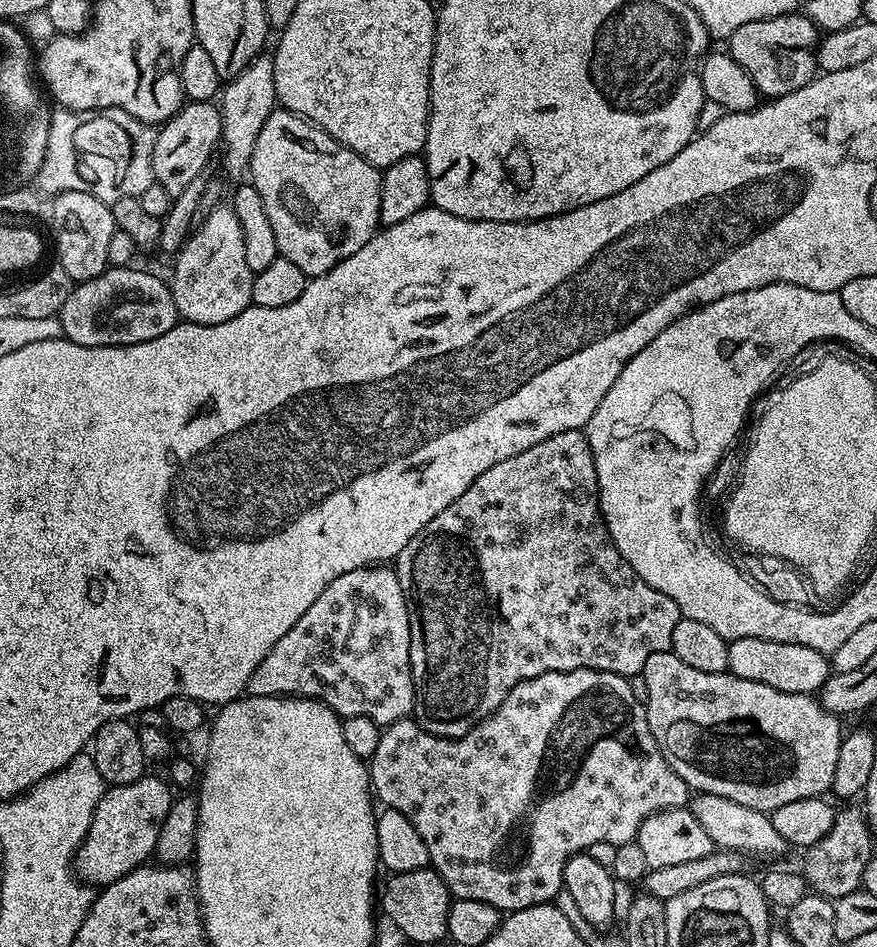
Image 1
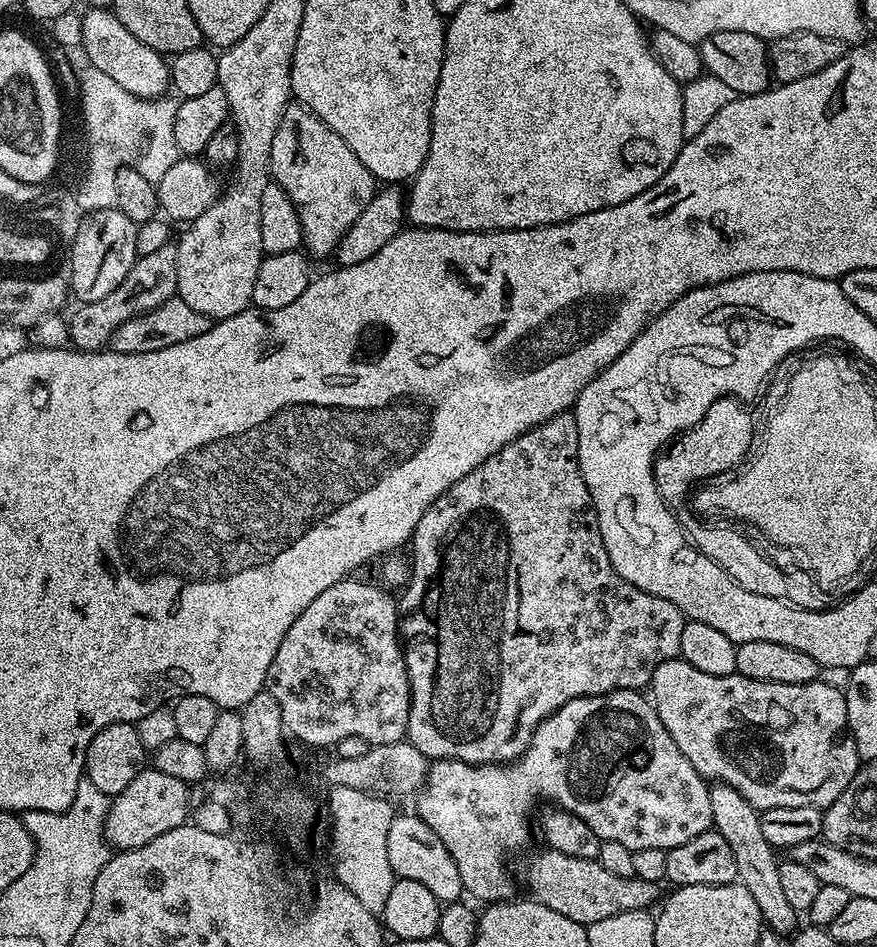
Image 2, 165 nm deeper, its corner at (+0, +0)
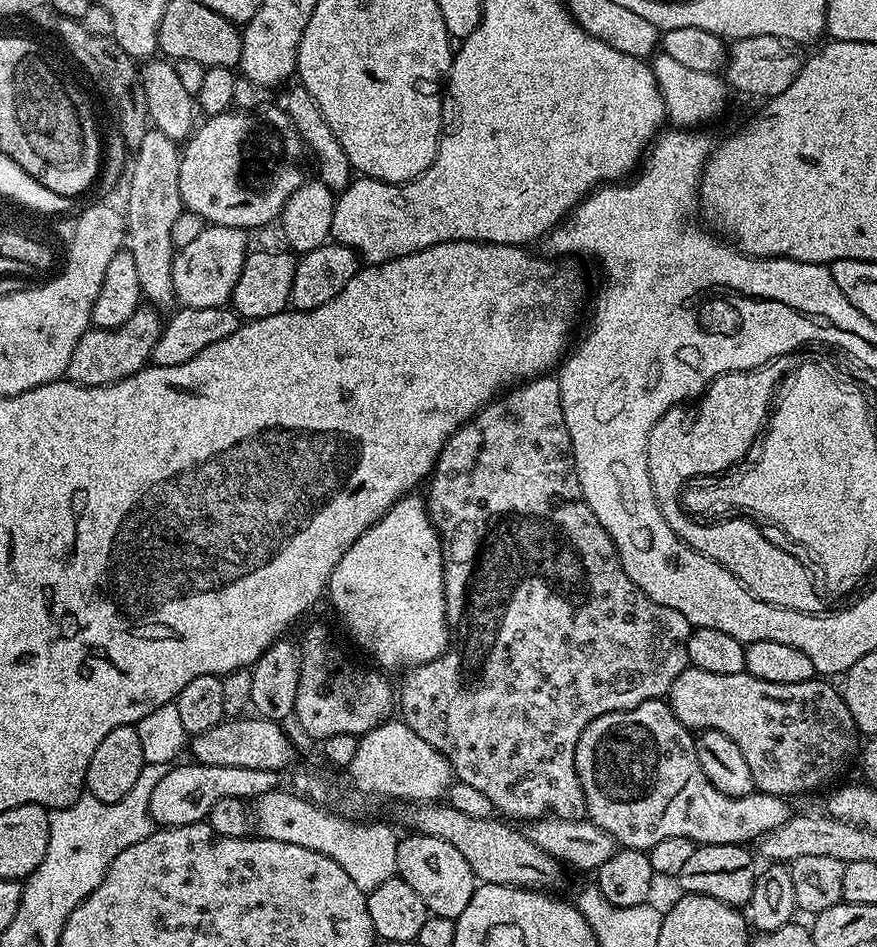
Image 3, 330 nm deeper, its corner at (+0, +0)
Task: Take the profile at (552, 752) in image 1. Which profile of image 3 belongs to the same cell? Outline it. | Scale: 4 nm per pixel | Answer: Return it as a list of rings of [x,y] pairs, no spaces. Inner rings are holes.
[[[663,699],[647,700],[625,712],[602,714],[602,718],[594,718],[586,730],[582,730],[582,738],[578,738],[578,746],[574,754],[574,766],[578,770],[578,782],[584,795],[584,811],[587,819],[592,821],[613,837],[620,848],[638,848],[649,850],[670,840],[693,840],[693,845],[701,844],[738,844],[748,846],[759,841],[770,830],[778,830],[782,822],[794,815],[789,801],[783,796],[775,796],[759,790],[749,796],[734,798],[722,794],[722,790],[714,790],[702,774],[702,766],[698,763],[696,741],[693,733],[672,713]]]

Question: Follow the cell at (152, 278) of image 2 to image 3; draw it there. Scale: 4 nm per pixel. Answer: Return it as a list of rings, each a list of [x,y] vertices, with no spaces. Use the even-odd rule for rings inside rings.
[[[141,306],[125,324],[117,328],[89,327],[86,334],[74,346],[74,358],[70,358],[66,376],[73,384],[90,386],[102,386],[113,384],[122,378],[130,378],[149,367],[154,342],[158,342],[162,327],[161,313],[152,306]]]

